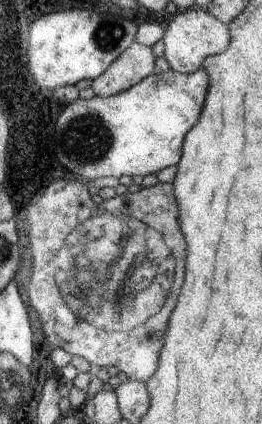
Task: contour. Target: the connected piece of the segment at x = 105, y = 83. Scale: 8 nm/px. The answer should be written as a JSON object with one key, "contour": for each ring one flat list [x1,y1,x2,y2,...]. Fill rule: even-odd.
{"contour":[[134,41,99,77,92,79,95,95,108,98,137,85,154,73,155,58,150,47]]}

